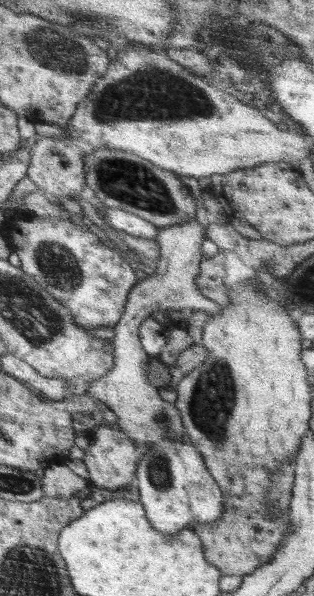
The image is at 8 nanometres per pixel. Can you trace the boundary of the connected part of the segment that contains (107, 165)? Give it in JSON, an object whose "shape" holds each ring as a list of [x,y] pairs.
{"shape":[[[104,147],[92,150],[92,153],[89,154],[88,151],[84,163],[88,186],[102,205],[120,208],[124,212],[144,218],[158,228],[184,225],[196,219],[194,198],[188,194],[176,173],[125,150]]]}

